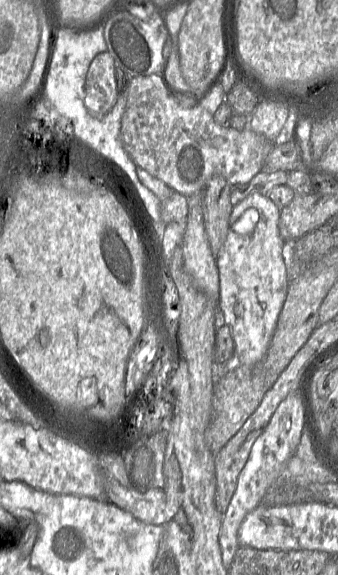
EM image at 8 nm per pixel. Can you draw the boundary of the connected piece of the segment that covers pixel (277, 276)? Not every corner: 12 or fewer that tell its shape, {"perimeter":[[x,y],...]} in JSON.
{"perimeter":[[250,193],[215,256],[234,362],[266,355],[290,283],[280,209]]}

